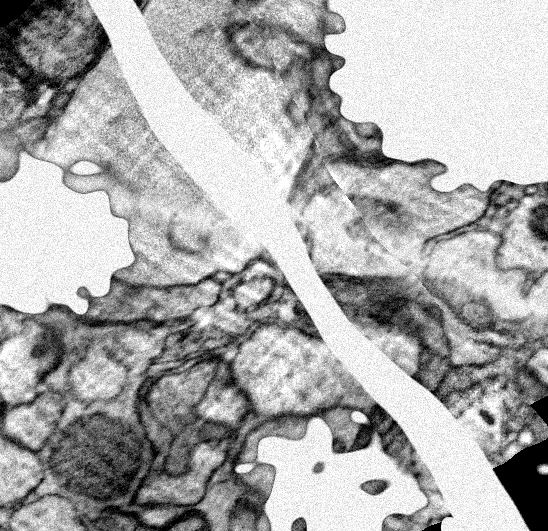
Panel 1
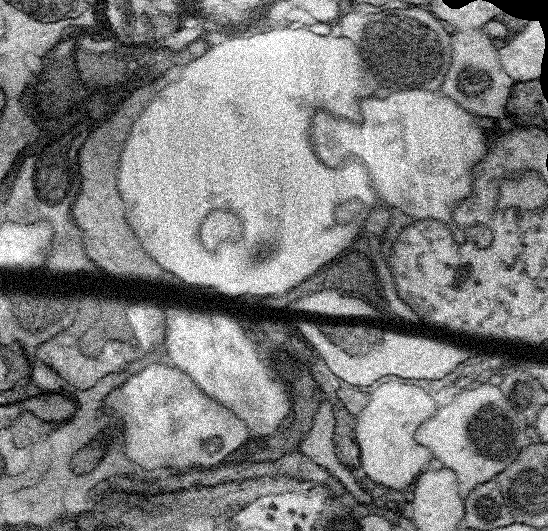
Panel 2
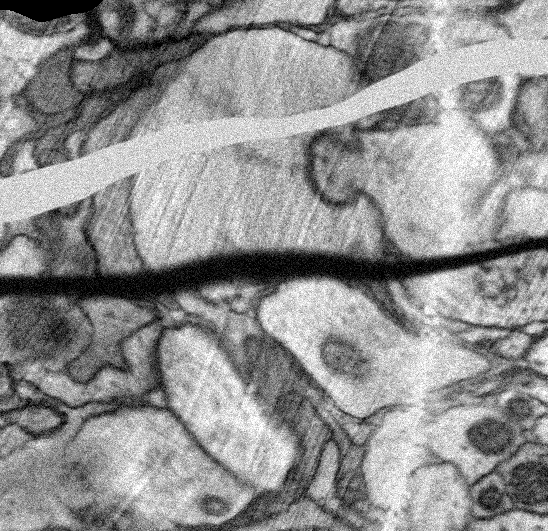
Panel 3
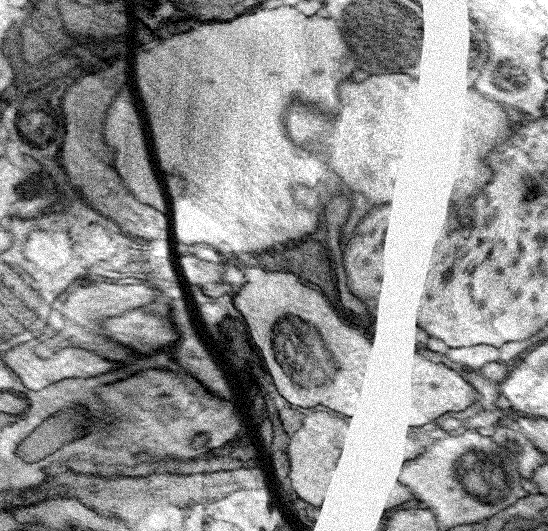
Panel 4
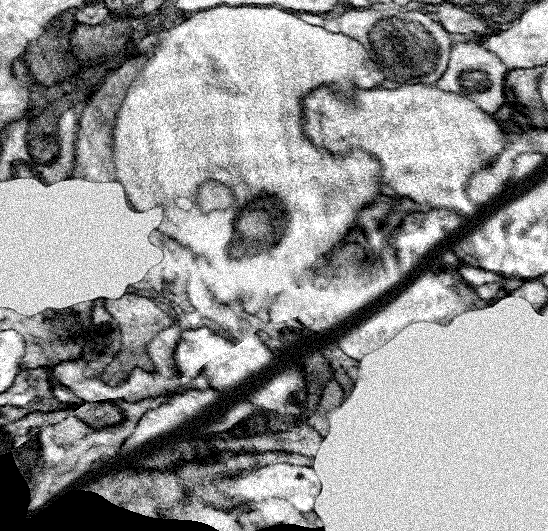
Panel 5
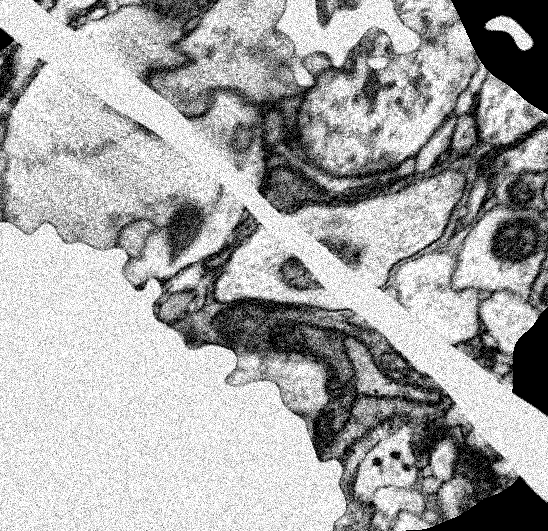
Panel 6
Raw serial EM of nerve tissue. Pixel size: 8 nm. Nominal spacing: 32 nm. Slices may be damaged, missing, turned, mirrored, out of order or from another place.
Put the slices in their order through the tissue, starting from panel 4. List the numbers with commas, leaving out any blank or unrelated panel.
4, 1, 2, 6, 3, 5

